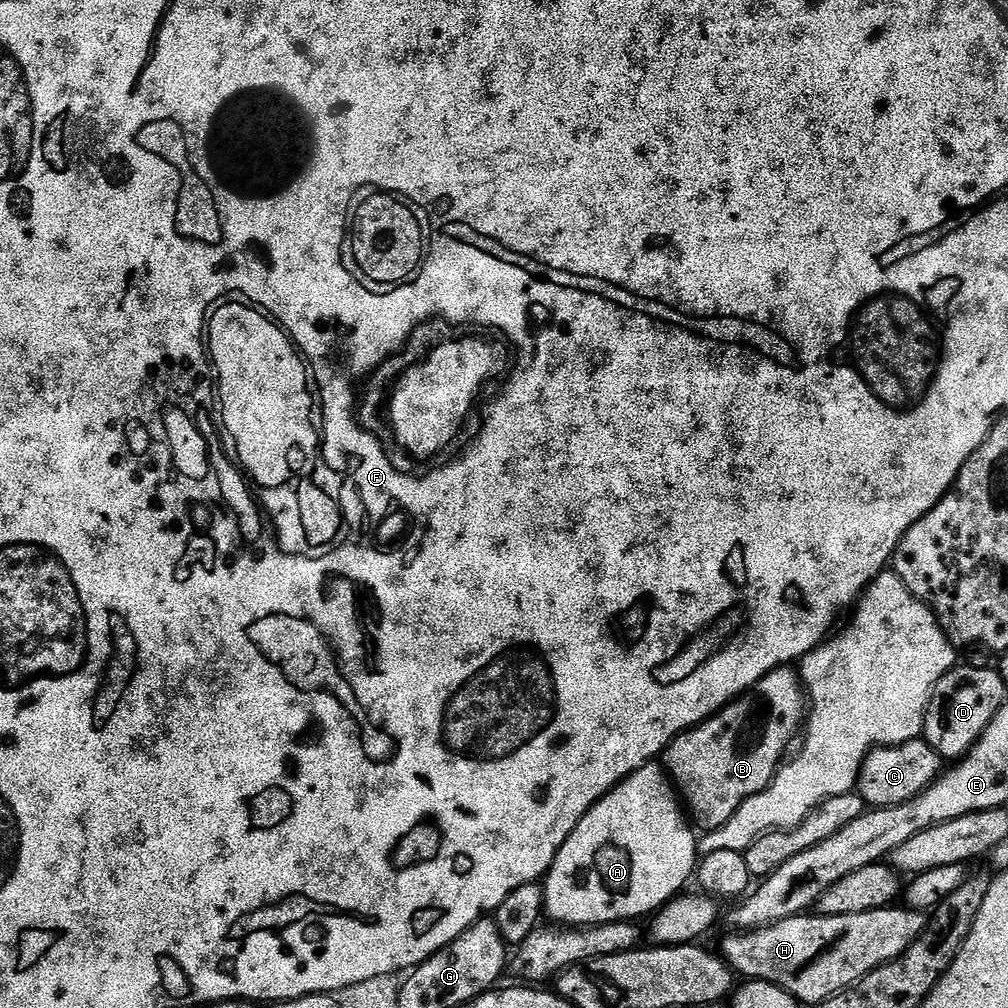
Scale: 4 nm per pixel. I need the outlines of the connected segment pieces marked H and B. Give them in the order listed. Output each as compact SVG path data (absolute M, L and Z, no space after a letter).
M889 906L862 914L842 914L839 918L805 914L774 922L765 928L755 928L753 932L733 931L728 934L732 936L721 942L718 952L737 977L744 976L740 978L745 981L761 980L773 984L795 996L801 1005L819 1006L826 998L857 984L878 966L897 960L919 938L925 927L925 913L915 912L907 906Z
M785 666L766 674L753 688L729 702L721 712L714 713L710 719L676 738L664 751L662 764L682 797L683 807L690 813L695 827L700 830L721 828L730 822L734 810L738 810L746 798L766 790L776 776L776 769L785 759L784 751L791 746L796 735L796 739L801 735L805 720L806 689L799 675L791 667Z

